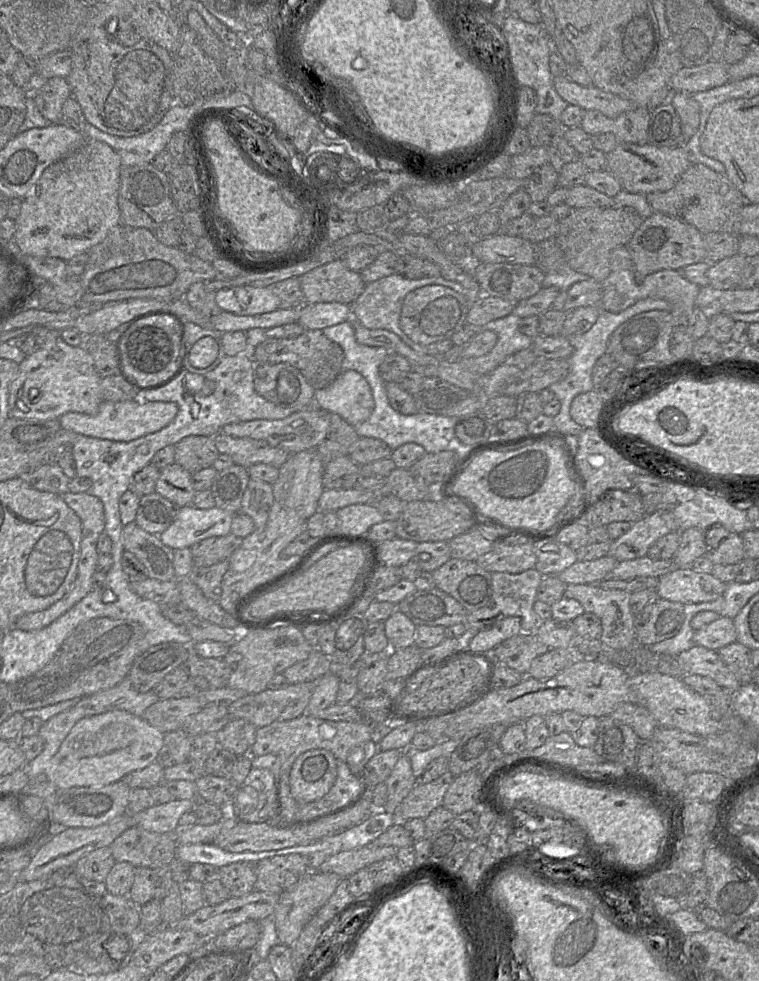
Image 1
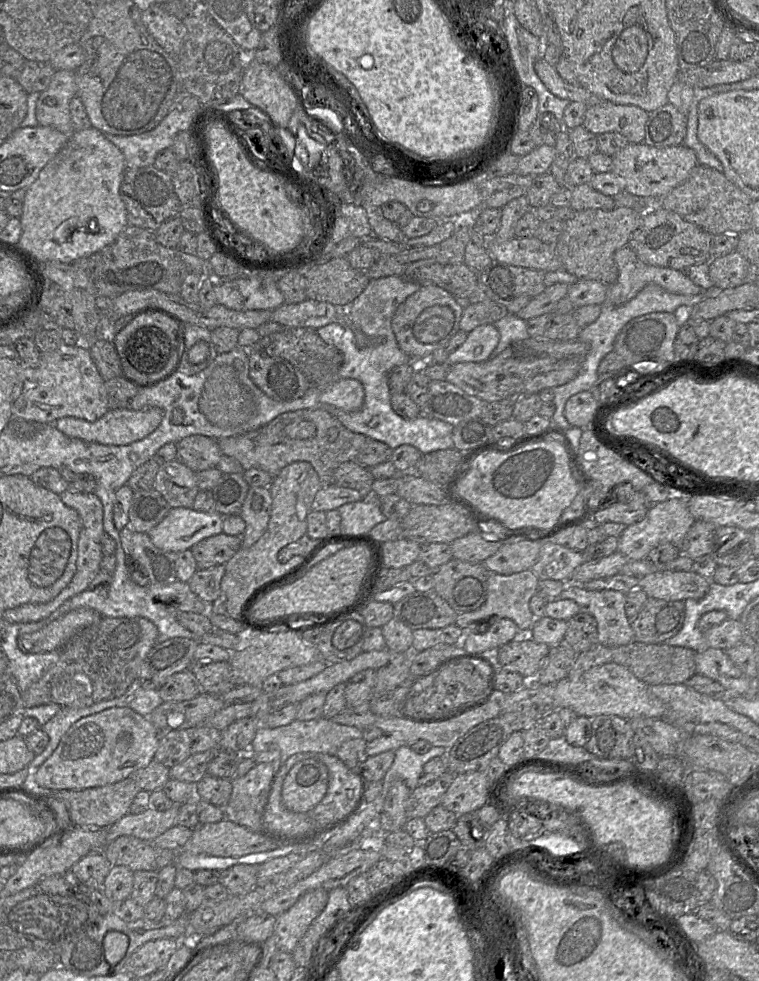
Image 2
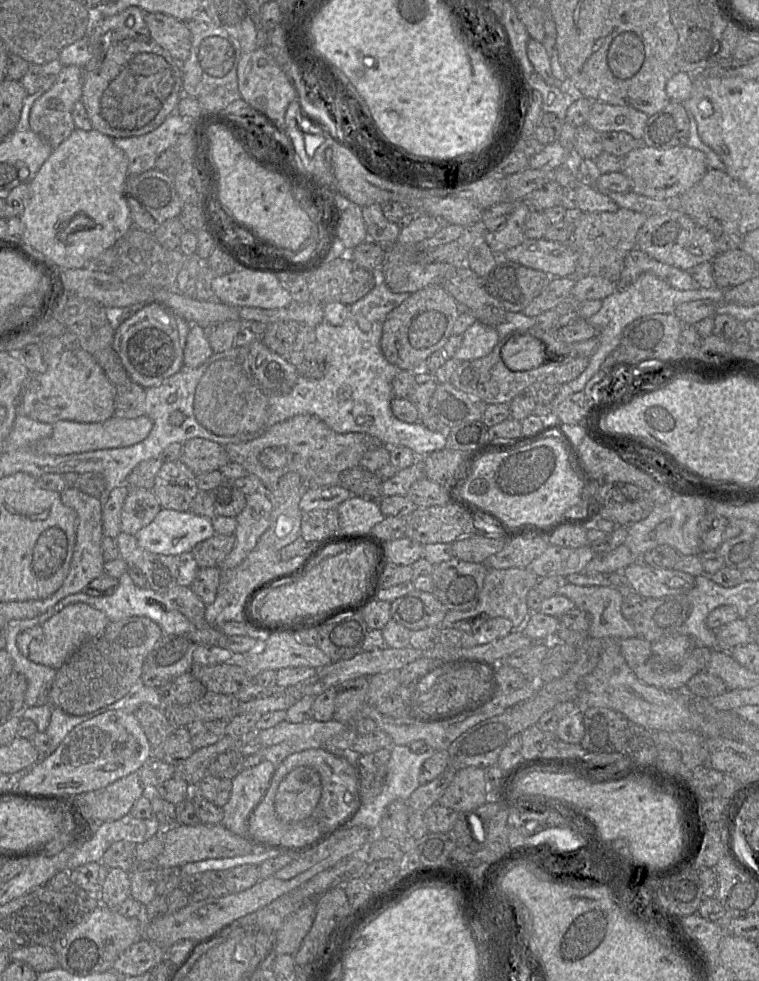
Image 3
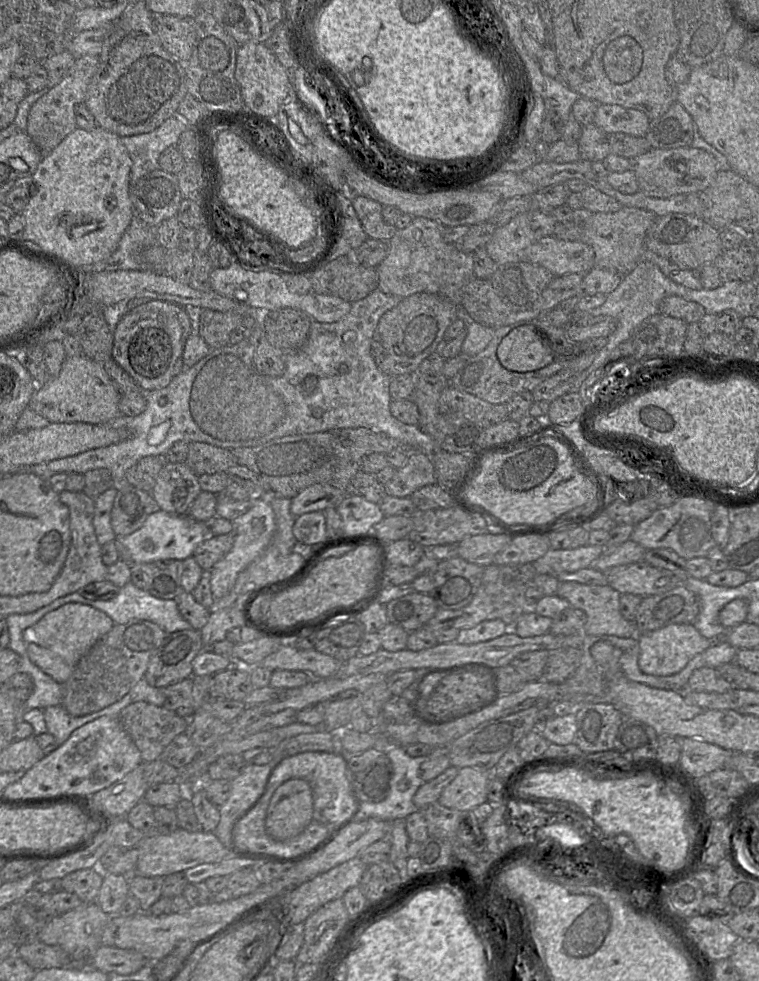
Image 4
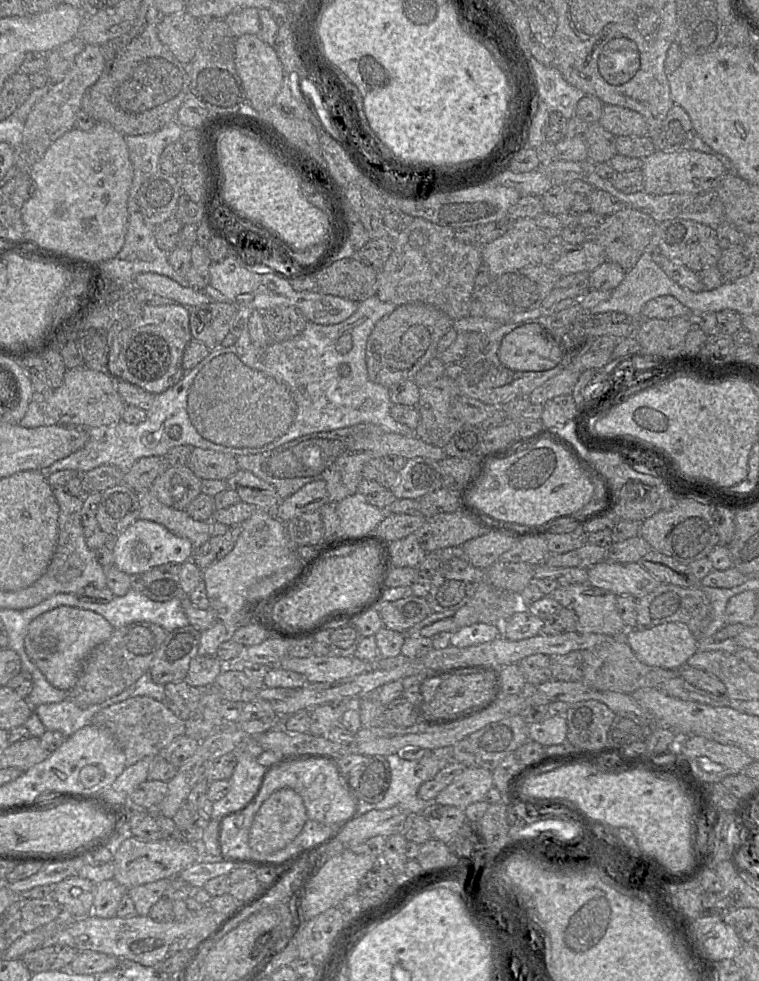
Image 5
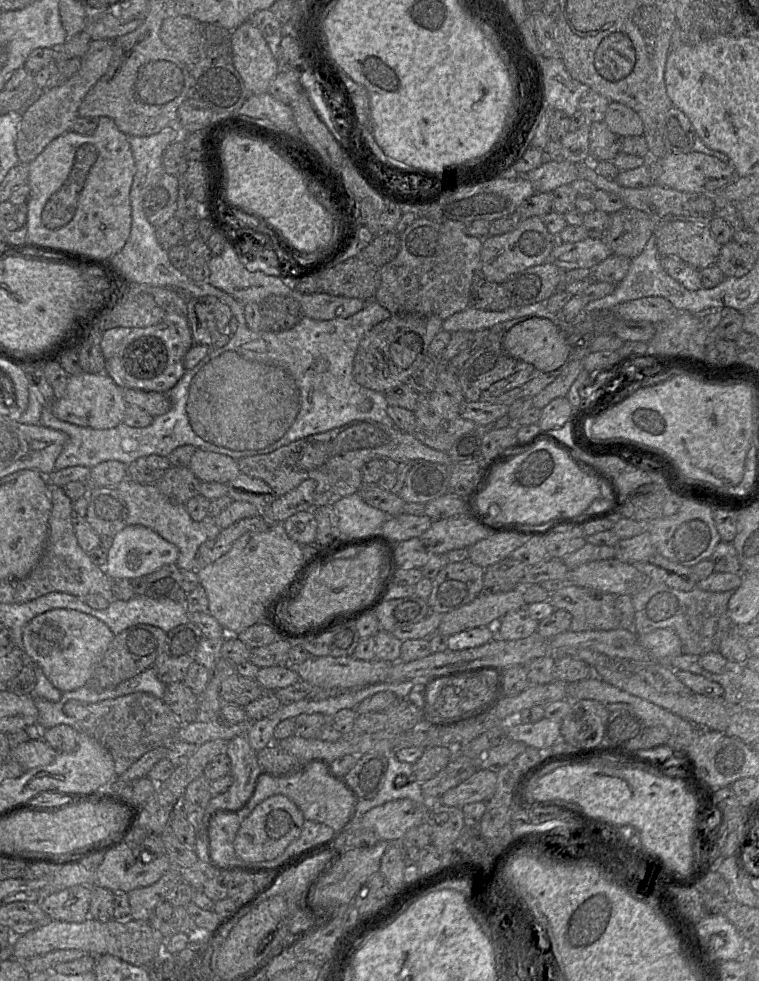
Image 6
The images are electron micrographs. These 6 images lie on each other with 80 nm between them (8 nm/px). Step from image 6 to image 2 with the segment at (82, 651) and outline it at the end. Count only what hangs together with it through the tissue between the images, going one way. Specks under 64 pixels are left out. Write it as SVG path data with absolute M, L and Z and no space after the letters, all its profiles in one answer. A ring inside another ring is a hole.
M90 608L71 611L44 628L19 637L19 648L27 653L58 651L79 631L96 624L99 614Z

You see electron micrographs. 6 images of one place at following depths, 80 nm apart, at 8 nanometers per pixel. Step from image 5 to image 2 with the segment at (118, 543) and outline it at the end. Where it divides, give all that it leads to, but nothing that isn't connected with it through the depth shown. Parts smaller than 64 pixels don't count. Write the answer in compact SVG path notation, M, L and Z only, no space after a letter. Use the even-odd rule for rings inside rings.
M192 508L170 509L166 517L148 532L151 542L159 549L175 554L190 550L203 539L222 533L223 516L217 512L204 513Z

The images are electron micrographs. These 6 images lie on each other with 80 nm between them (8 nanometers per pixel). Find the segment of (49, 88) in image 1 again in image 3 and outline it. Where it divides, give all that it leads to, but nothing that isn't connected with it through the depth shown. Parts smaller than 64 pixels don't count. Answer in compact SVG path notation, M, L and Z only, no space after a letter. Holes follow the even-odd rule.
M75 65L63 66L52 87L33 103L29 117L30 130L40 135L53 148L58 147L76 129L72 111L75 103L81 101L82 89L83 69Z

